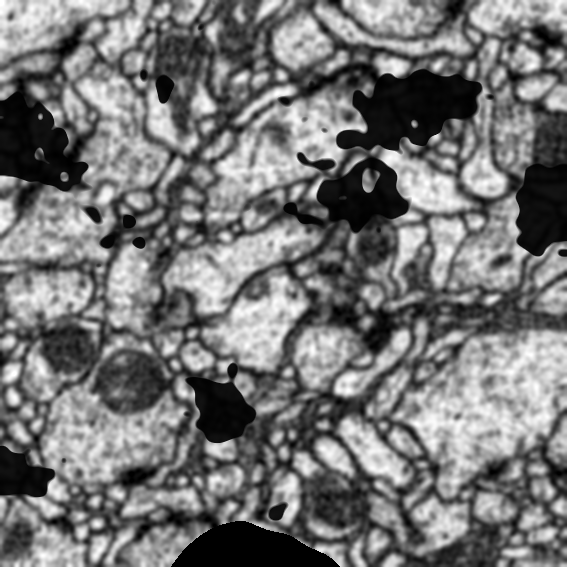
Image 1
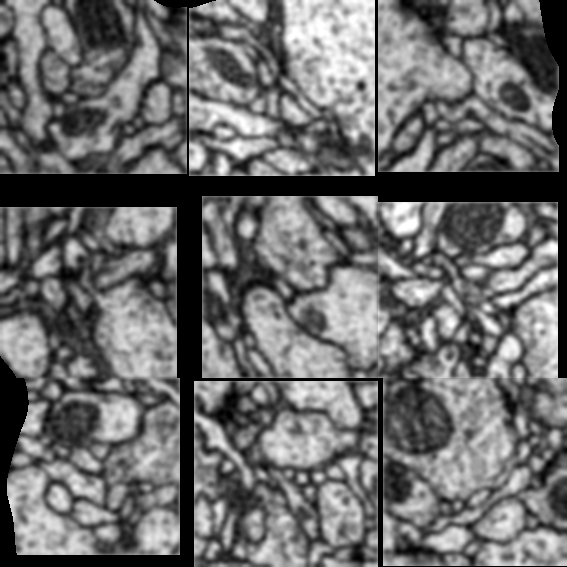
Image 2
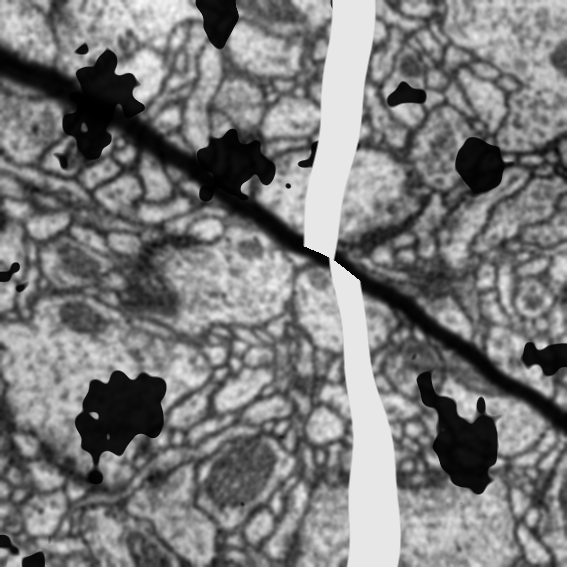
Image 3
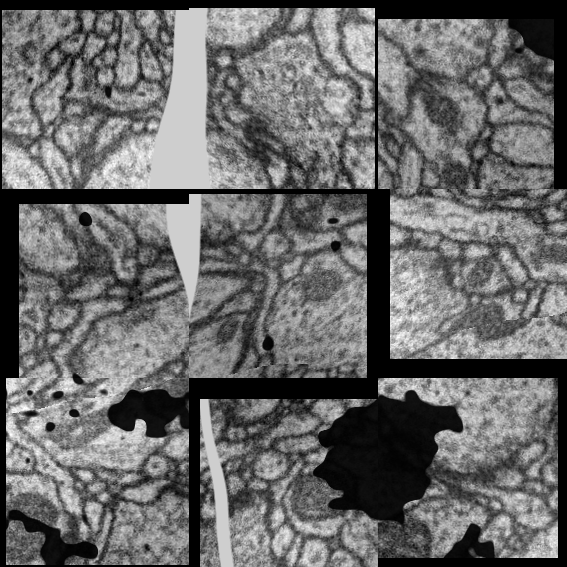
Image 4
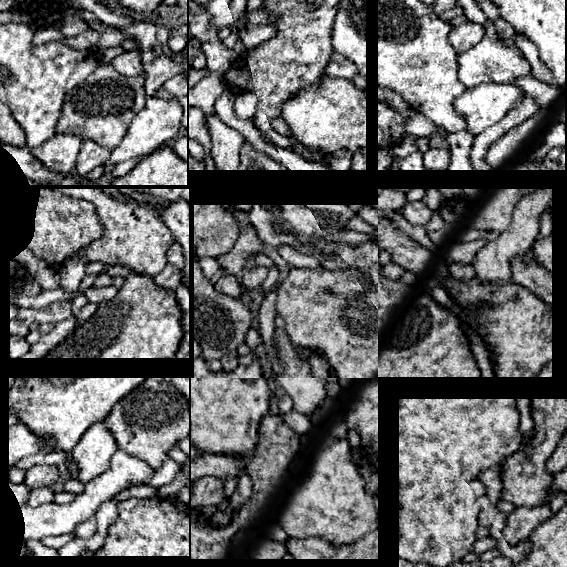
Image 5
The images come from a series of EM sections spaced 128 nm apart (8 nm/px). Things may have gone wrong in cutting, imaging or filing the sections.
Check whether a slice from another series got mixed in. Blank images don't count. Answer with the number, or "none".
none

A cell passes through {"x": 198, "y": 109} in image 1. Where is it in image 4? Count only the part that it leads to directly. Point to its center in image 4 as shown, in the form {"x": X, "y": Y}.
{"x": 128, "y": 71}

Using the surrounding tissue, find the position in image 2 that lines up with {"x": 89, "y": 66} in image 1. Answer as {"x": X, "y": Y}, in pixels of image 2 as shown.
{"x": 95, "y": 501}

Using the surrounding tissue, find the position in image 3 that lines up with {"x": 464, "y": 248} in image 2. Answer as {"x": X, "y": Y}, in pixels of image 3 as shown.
{"x": 250, "y": 459}

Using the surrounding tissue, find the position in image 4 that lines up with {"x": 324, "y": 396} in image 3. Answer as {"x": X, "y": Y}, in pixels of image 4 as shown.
{"x": 273, "y": 437}

